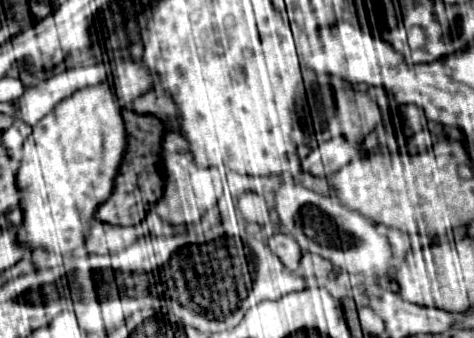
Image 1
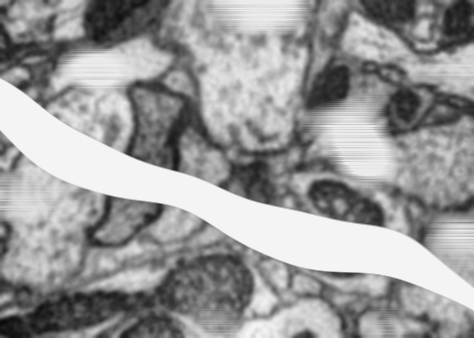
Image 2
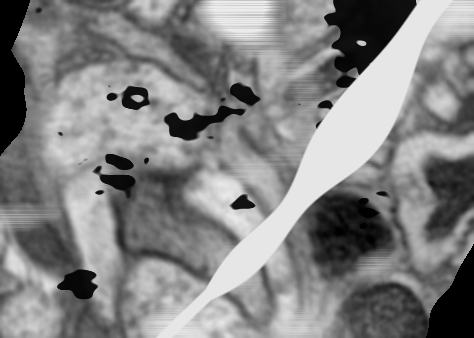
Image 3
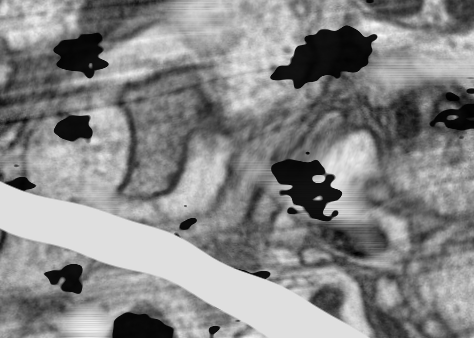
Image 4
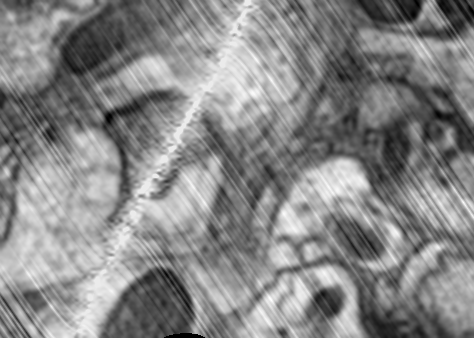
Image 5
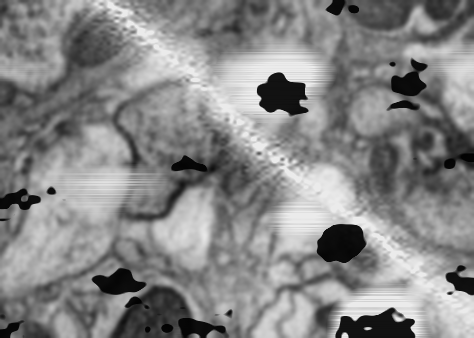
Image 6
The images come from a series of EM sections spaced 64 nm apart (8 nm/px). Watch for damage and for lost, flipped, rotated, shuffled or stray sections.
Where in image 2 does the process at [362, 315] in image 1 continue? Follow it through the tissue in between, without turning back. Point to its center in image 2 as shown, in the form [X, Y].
[372, 332]

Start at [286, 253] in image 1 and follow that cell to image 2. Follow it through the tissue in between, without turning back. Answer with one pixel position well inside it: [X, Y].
[275, 272]

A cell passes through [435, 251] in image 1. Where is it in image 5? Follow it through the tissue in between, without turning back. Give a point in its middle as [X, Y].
[471, 295]

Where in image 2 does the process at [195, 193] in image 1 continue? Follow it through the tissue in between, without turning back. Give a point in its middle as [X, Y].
[201, 171]

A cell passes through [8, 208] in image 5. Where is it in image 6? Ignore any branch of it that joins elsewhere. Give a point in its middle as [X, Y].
[17, 213]

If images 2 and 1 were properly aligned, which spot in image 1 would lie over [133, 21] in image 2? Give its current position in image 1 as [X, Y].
[125, 37]

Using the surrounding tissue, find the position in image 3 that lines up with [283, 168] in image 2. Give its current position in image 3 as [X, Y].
[244, 120]

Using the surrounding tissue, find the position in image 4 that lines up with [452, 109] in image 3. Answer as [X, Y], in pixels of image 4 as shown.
[384, 307]

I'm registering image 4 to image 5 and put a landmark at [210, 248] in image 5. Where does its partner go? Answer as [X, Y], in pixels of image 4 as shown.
[211, 246]

